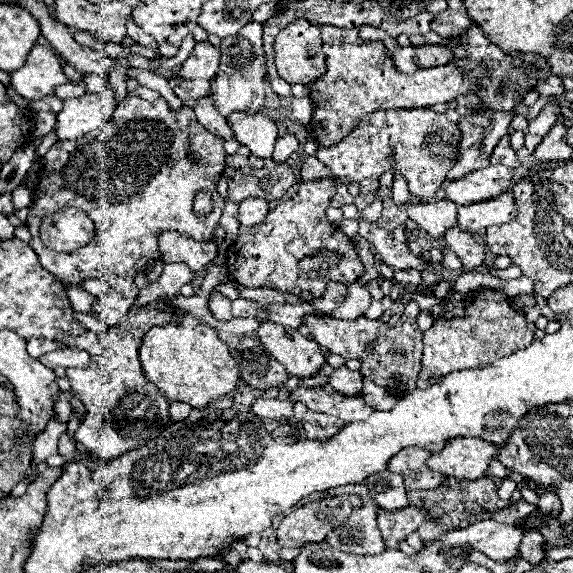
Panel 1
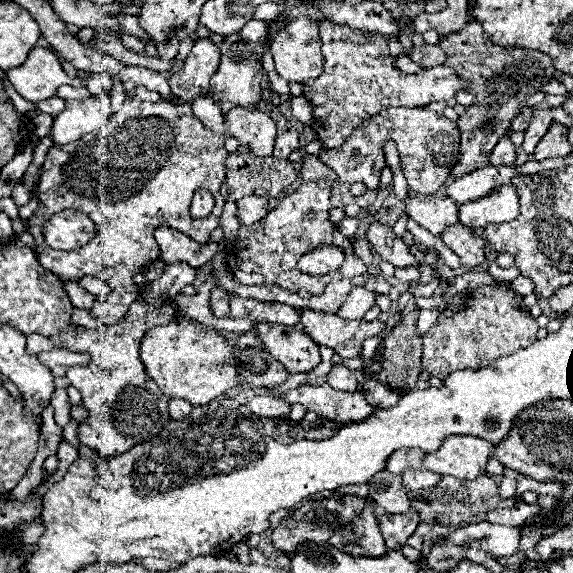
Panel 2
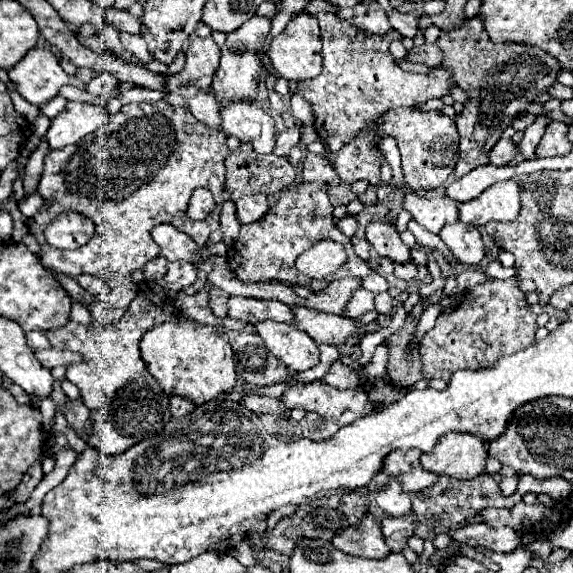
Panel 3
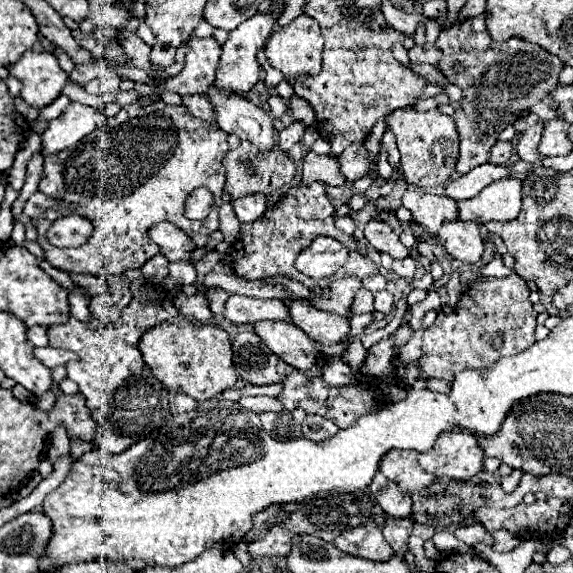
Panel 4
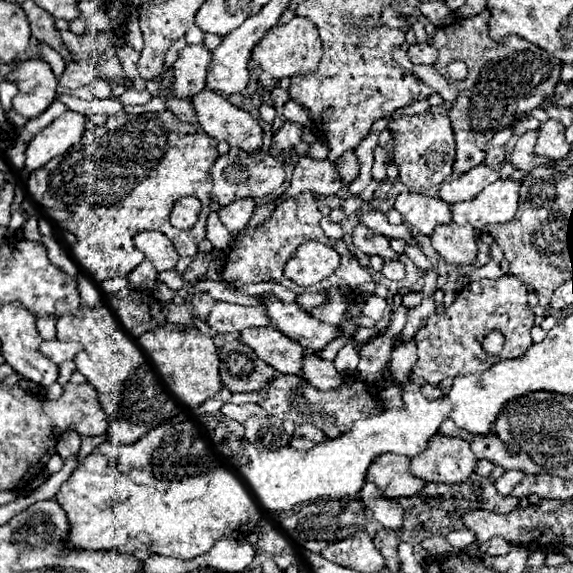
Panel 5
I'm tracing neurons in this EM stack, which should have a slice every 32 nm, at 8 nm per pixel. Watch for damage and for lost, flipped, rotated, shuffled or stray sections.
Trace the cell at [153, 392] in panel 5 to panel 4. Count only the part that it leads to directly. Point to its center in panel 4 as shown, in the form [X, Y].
[129, 402]

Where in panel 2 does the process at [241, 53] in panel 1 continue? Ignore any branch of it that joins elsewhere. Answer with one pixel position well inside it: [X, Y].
[238, 82]

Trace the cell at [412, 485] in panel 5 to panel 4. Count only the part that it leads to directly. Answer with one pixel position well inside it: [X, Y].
[401, 466]

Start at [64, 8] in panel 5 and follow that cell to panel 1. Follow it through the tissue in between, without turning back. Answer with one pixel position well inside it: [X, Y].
[107, 22]

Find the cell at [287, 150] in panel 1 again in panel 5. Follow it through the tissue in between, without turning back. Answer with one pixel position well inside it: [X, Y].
[290, 135]

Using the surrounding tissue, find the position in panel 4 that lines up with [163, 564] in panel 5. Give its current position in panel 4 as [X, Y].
[151, 572]

